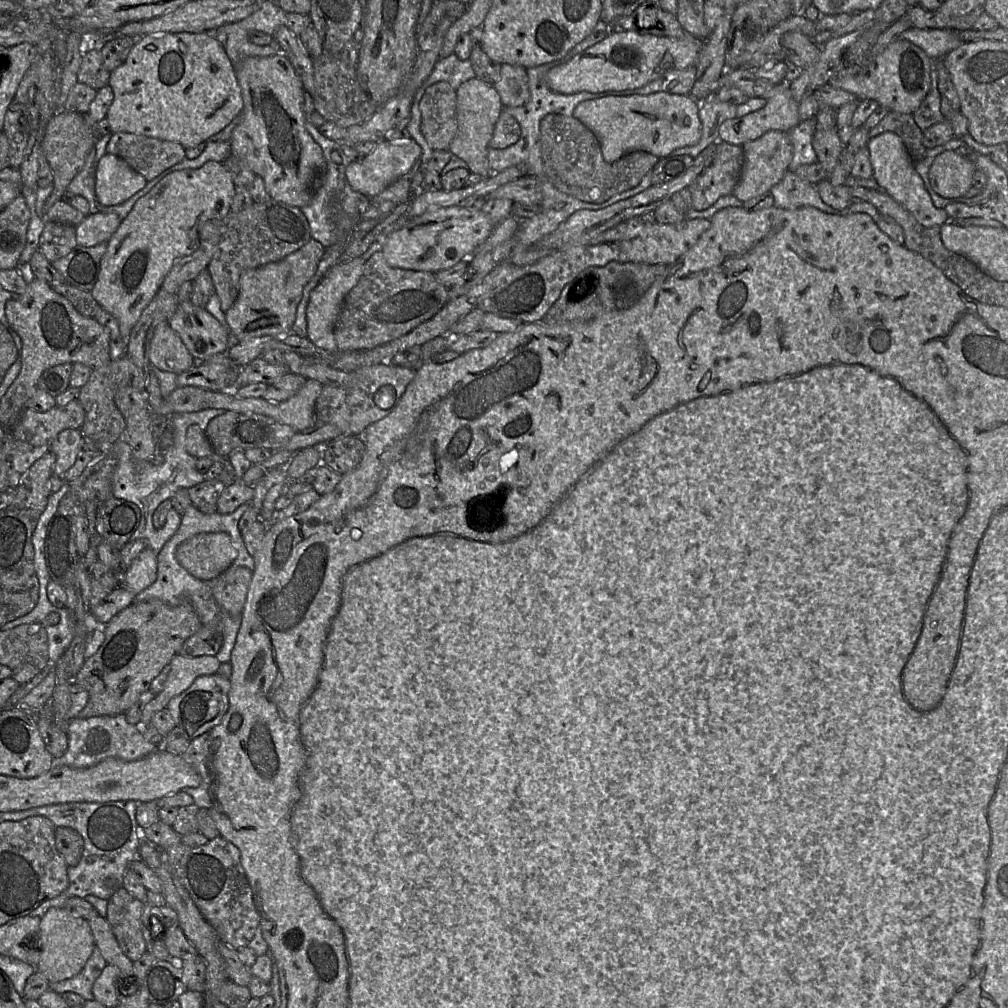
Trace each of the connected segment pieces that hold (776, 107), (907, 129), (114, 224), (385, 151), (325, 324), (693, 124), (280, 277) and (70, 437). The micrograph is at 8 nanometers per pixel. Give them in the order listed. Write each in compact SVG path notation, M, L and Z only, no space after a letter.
M781 82L771 90L764 107L724 121L719 127L719 141L742 146L771 130L788 133L799 122L799 104L792 97L789 83Z
M889 111L868 131L868 136L873 138L883 132L893 132L898 135L914 163L923 159L926 152L923 146L923 131L915 123L913 114Z
M98 212L88 214L77 225L76 243L79 246L95 246L102 242L108 242L116 232L123 219L115 213Z
M412 138L400 141L379 141L374 150L351 162L345 169L345 176L351 188L367 197L374 197L401 176L408 174L421 156L421 147Z
M361 257L340 261L332 266L318 285L310 292L306 308L307 338L317 347L329 353L340 353L334 336L334 328L341 312L345 296L358 283L365 262Z
M655 92L647 95L607 95L581 101L574 108L572 116L595 134L603 159L612 163L632 151L645 151L662 158L677 148L697 144L702 133L699 104L689 94Z
M311 238L285 258L241 273L238 297L225 312L226 321L239 341L262 336L283 336L292 332L304 287L316 273L325 250L320 242Z
M65 429L58 433L49 448L49 451L56 455L53 474L62 477L87 446L89 442L80 429Z

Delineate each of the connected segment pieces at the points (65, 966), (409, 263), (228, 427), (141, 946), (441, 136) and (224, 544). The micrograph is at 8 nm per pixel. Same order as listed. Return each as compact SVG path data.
M50 908L41 918L40 934L42 953L36 972L42 973L51 984L78 975L86 965L95 949L94 938L89 922L73 916L66 908Z
M463 206L429 209L392 232L381 251L393 268L436 273L470 257L495 226L488 215L479 209Z
M227 410L209 421L205 434L215 456L227 457L234 450L231 445L231 432L239 414L236 411Z
M120 887L108 901L108 921L123 953L132 961L147 952L142 914L144 902Z
M446 81L430 85L419 108L421 132L432 150L448 150L457 130L456 91Z
M225 532L200 533L181 543L176 550L179 563L195 578L211 581L227 570L238 556Z

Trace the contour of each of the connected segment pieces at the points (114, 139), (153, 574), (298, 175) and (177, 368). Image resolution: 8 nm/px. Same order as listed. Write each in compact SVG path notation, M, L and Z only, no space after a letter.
M123 132L112 134L106 151L123 159L147 182L186 158L179 143Z
M149 547L133 560L125 574L125 587L135 595L151 586L157 579L157 554Z
M282 53L245 58L236 66L236 77L241 89L243 109L240 123L232 132L231 154L242 159L255 175L263 178L271 199L298 208L307 206L314 195L314 183L325 173L326 161L320 145L305 128L301 79Z
M162 322L155 328L150 341L149 362L153 367L177 375L195 365L194 357L169 322Z

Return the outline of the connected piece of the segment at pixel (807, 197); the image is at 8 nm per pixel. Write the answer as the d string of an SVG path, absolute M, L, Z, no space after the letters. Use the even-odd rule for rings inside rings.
M791 170L785 172L783 178L770 189L770 193L774 199L773 206L777 208L792 210L811 206L829 214L839 212L822 201L815 185L801 179Z

